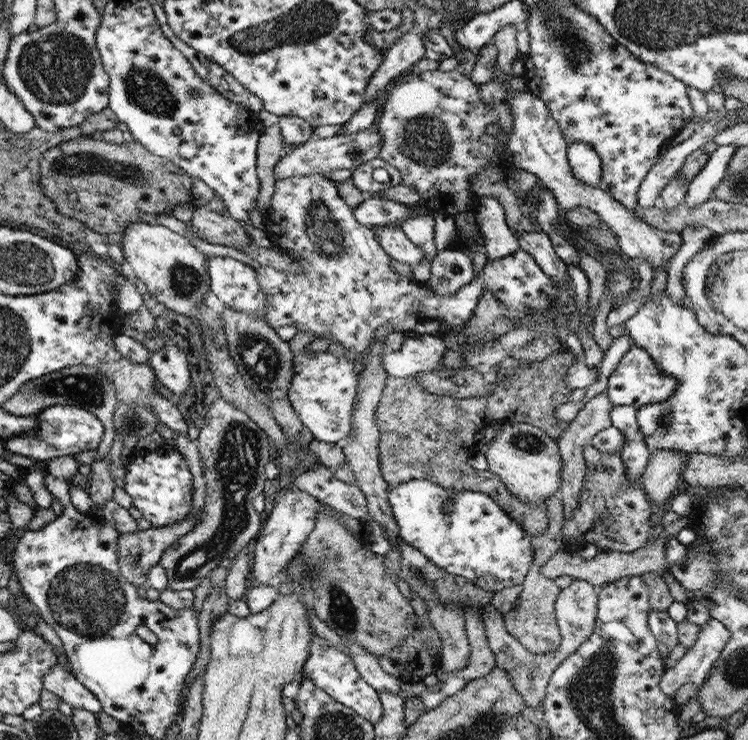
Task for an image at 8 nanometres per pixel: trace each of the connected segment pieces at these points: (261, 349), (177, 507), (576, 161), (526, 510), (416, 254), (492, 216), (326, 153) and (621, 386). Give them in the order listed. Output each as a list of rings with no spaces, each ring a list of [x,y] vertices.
[[[225,305],[224,312],[219,314],[224,336],[228,340],[228,352],[238,372],[244,377],[248,389],[256,395],[260,403],[270,409],[274,399],[287,396],[288,388],[294,376],[294,361],[292,351],[286,341],[276,335],[274,329],[264,320],[254,314],[233,310]]]
[[[162,444],[159,448],[146,452],[137,452],[132,461],[125,466],[127,468],[124,490],[132,498],[132,506],[142,512],[144,520],[150,522],[152,527],[163,528],[182,523],[192,510],[192,496],[194,492],[193,476],[188,468],[183,454],[168,444]]]
[[[586,142],[567,144],[567,158],[573,176],[586,187],[599,187],[603,169],[598,153]]]
[[[388,375],[375,414],[379,428],[379,467],[389,485],[422,479],[456,491],[482,491],[510,514],[529,538],[533,538],[547,528],[544,508],[520,501],[508,491],[500,477],[489,470],[478,471],[468,464],[468,457],[477,450],[474,435],[489,423],[486,411],[490,395],[488,392],[486,397],[457,400],[429,393],[422,389],[416,377]]]
[[[374,225],[374,230],[380,246],[390,255],[402,263],[408,263],[415,268],[422,261],[422,250],[416,246],[402,231],[401,227],[379,227]]]
[[[478,197],[475,210],[477,226],[485,236],[488,260],[501,258],[520,249],[519,240],[506,224],[504,208],[494,197]]]
[[[378,123],[370,127],[350,133],[348,135],[334,135],[330,138],[310,138],[304,144],[294,148],[294,152],[281,156],[274,168],[275,180],[285,180],[292,176],[317,176],[336,170],[354,170],[359,165],[365,164],[374,158],[382,150],[382,134],[378,131]]]
[[[633,345],[623,355],[622,359],[608,378],[607,395],[610,397],[613,405],[616,406],[634,406],[642,408],[646,404],[656,404],[662,400],[668,400],[678,388],[678,379],[672,375],[666,375],[660,371],[654,359],[642,348]]]

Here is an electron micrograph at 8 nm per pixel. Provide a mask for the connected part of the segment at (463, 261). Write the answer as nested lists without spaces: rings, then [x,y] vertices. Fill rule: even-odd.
[[[448,246],[430,264],[430,285],[440,295],[454,294],[474,278],[473,258],[462,249]]]

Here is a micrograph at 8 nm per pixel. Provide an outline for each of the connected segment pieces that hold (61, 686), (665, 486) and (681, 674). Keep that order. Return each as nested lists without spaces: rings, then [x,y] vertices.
[[[56,662],[48,673],[43,676],[42,687],[56,694],[72,707],[99,714],[102,711],[102,703],[94,693],[90,692],[78,679],[70,674],[68,668],[60,666]]]
[[[654,449],[649,455],[648,465],[641,476],[648,499],[659,507],[670,498],[671,492],[681,489],[680,472],[686,468],[690,453]]]
[[[709,619],[700,627],[694,646],[688,648],[688,652],[674,667],[665,670],[659,682],[662,692],[672,698],[676,690],[686,682],[702,685],[730,639],[732,634],[722,622]]]

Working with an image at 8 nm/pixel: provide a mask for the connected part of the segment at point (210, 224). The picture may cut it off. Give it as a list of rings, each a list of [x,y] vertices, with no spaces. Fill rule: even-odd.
[[[203,206],[196,207],[193,212],[191,224],[198,229],[198,236],[201,236],[202,240],[206,240],[209,243],[235,247],[236,242],[238,242],[238,244],[245,244],[250,241],[249,235],[237,220],[230,218],[227,213],[208,210],[208,208]]]

